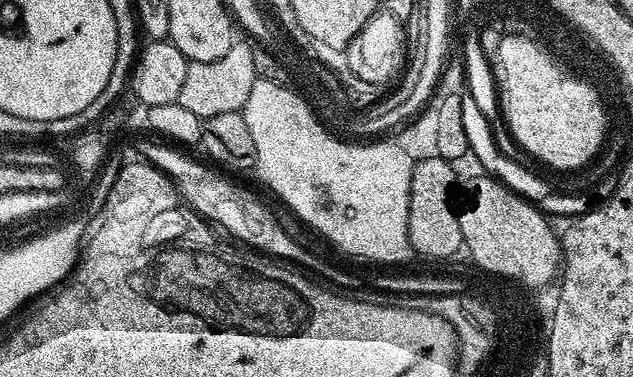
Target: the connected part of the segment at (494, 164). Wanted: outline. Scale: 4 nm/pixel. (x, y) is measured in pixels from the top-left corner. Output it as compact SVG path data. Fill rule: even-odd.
M470 93L462 94L461 108L463 109L463 127L467 133L469 153L478 160L479 164L485 169L487 175L497 178L504 183L514 194L518 194L527 202L538 206L541 212L549 217L568 216L572 218L581 216L590 208L590 203L584 196L578 194L564 194L562 192L552 192L551 186L538 175L534 174L525 163L516 162L502 154L501 150L495 144L495 138L492 134L492 122L482 114L474 98Z

